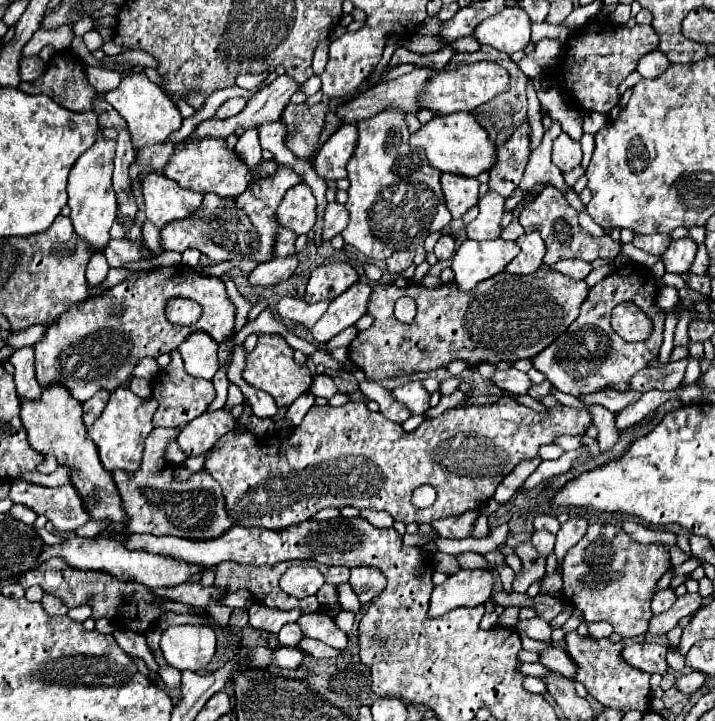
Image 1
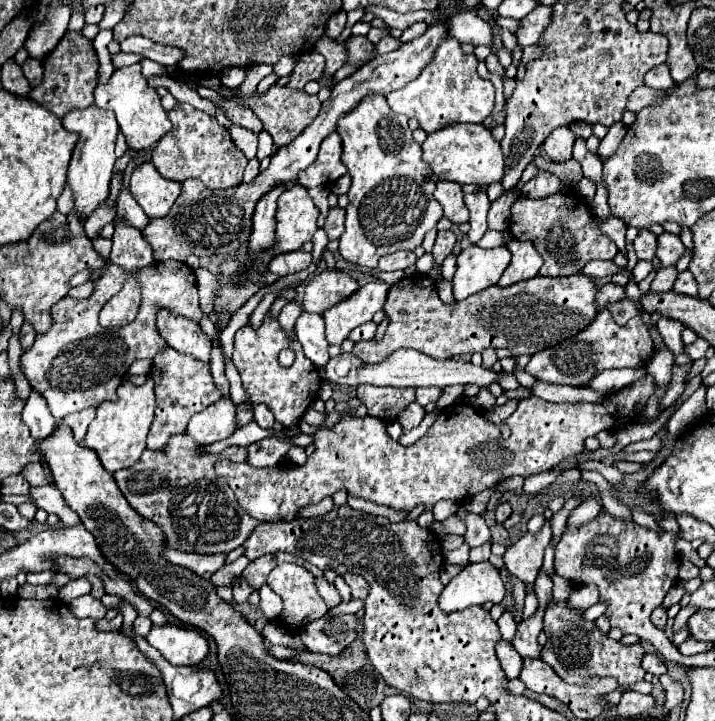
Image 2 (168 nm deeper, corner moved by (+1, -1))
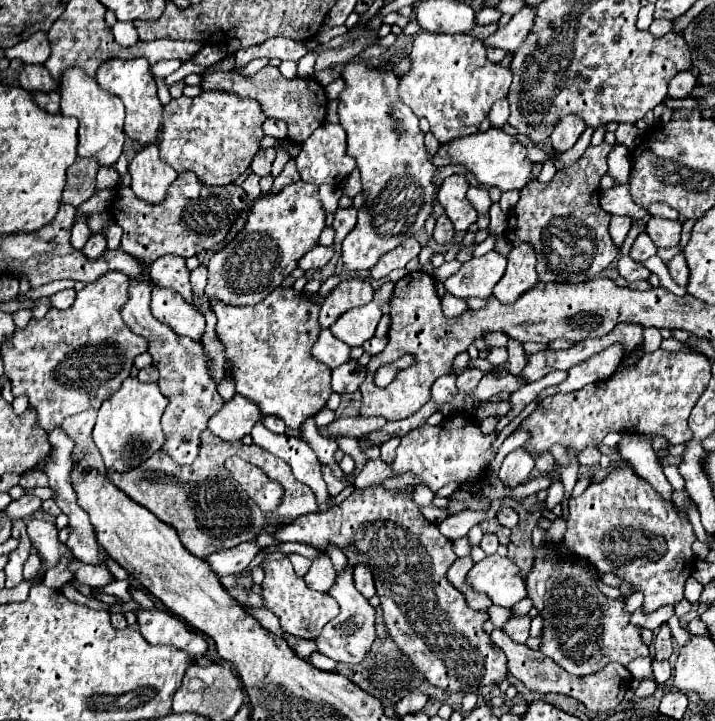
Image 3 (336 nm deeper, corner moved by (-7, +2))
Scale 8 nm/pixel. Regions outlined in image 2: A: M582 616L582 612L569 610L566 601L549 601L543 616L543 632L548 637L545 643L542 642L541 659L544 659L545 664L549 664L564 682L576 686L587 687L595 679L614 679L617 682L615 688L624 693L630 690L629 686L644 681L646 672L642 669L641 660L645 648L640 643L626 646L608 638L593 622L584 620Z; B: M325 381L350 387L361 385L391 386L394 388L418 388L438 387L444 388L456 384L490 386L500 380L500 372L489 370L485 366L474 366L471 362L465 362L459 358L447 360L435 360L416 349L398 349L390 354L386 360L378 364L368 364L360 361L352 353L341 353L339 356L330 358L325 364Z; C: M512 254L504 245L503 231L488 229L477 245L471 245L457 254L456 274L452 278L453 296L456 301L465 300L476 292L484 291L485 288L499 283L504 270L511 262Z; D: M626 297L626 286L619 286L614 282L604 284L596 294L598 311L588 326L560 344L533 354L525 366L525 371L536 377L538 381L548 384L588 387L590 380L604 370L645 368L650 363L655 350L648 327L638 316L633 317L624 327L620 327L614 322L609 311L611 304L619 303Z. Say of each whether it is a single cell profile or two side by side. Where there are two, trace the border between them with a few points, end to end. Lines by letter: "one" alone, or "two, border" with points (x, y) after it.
A: one
B: one
C: two, border (477, 245), (487, 248), (503, 245)
D: one

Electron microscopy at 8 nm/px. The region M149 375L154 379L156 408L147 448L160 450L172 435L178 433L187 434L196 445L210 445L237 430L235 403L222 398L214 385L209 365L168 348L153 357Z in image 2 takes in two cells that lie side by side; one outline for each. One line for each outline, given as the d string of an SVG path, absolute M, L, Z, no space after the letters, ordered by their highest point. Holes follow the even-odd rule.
M172 348L165 349L153 357L149 375L154 379L156 402L152 427L147 436L147 448L152 450L162 449L172 435L185 433L192 416L222 398L220 391L214 385L210 366Z
M221 398L188 422L185 434L196 445L207 445L228 438L237 430L236 406L233 400Z

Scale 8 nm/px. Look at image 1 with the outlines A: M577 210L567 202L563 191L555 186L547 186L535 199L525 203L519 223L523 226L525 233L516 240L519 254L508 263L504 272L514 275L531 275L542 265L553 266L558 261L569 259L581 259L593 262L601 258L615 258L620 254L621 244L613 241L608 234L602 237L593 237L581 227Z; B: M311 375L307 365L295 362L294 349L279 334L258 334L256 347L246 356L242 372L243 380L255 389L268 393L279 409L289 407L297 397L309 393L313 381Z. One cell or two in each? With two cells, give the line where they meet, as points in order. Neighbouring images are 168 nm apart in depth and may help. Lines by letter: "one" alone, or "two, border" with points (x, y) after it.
A: two, border (525, 233), (535, 230), (540, 235), (545, 246), (542, 259), (543, 264)
B: one

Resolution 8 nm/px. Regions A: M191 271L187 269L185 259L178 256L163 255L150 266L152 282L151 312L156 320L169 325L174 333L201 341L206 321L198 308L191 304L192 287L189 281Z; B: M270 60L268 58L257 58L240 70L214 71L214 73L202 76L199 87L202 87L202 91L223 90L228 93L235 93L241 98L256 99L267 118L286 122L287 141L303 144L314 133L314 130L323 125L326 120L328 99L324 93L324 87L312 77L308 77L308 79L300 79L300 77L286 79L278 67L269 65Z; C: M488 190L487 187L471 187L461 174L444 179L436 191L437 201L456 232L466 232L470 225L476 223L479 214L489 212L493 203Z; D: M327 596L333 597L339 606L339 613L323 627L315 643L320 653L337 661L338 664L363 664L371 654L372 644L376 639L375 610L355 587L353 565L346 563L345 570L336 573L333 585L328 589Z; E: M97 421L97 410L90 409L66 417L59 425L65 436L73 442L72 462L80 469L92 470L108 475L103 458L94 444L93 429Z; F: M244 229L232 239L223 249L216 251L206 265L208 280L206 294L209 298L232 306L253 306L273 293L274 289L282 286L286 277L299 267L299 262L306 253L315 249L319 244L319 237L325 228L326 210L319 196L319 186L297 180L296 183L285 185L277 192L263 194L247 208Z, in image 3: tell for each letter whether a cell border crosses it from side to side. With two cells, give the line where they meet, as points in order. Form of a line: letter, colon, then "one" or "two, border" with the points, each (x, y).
A: two, border (152, 282), (179, 292), (190, 302)
B: two, border (268, 65), (266, 64), (255, 73), (249, 75), (237, 72)
C: two, border (470, 185), (467, 188), (466, 197), (478, 214)
D: one
E: one
F: one

